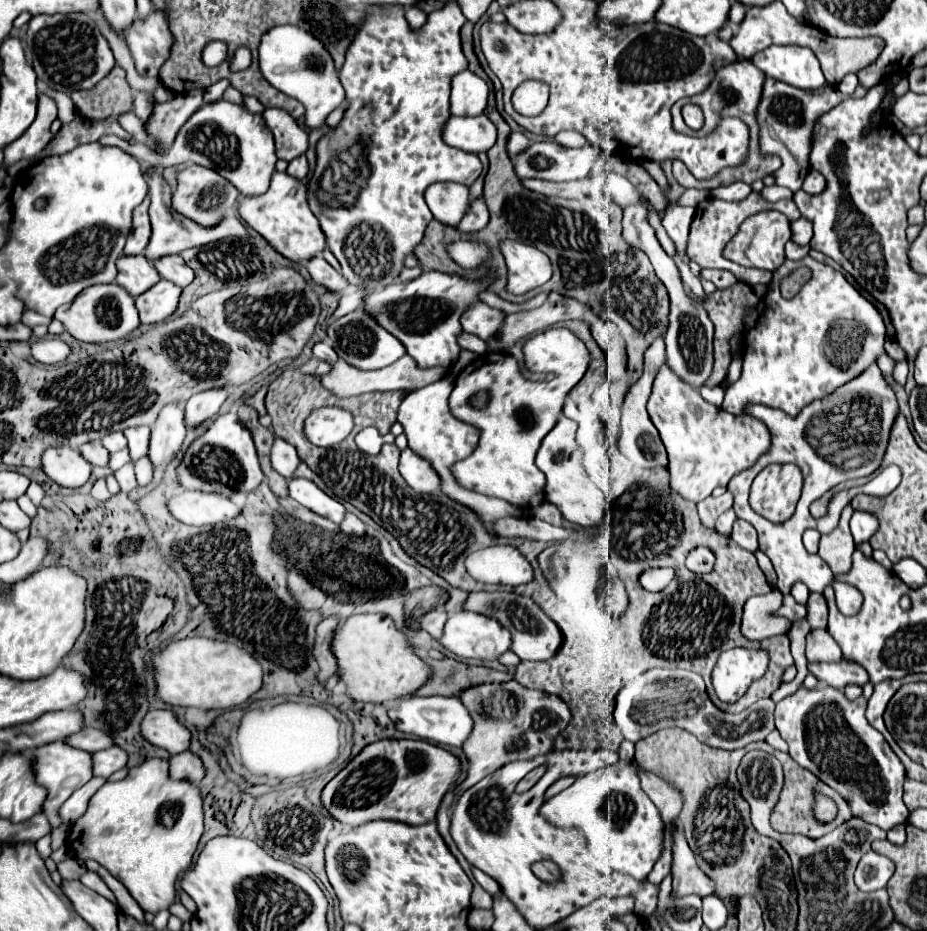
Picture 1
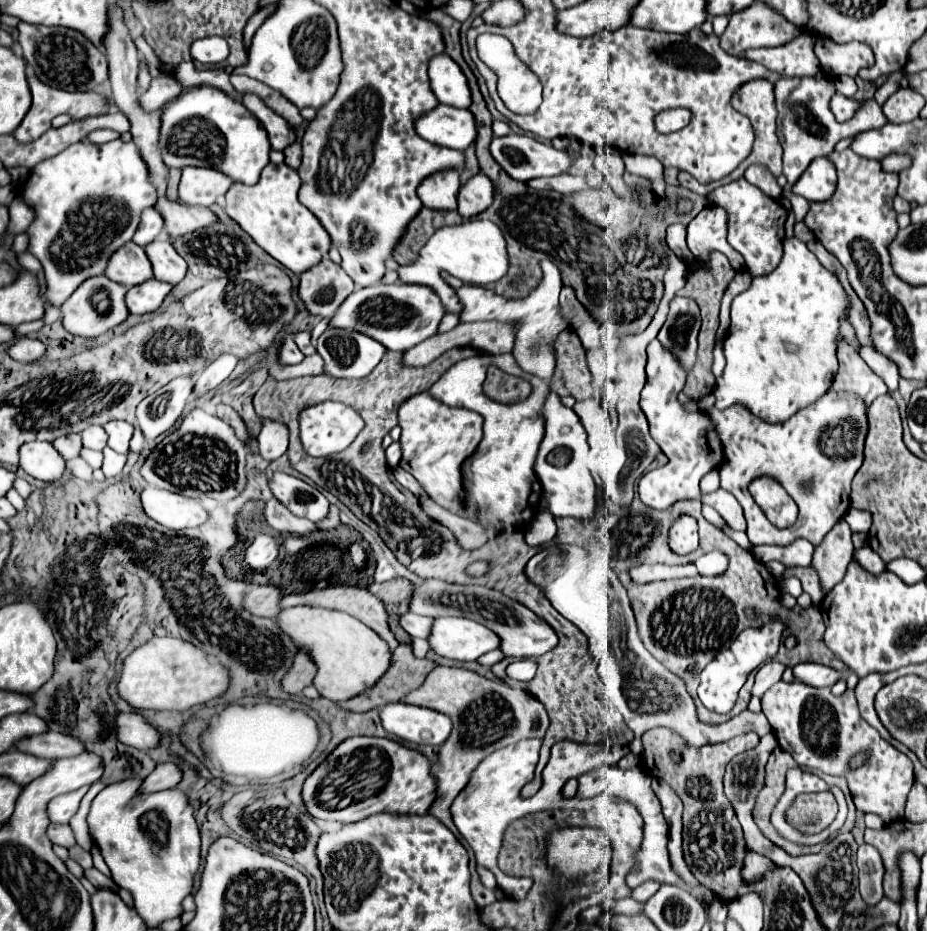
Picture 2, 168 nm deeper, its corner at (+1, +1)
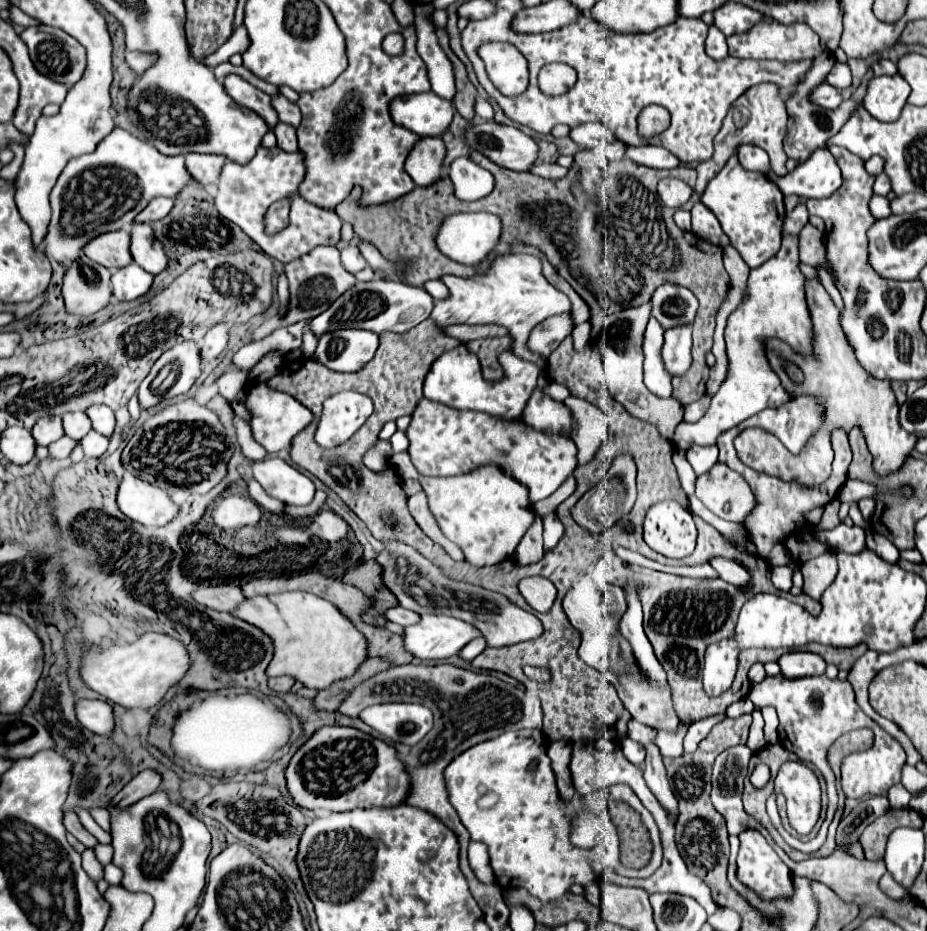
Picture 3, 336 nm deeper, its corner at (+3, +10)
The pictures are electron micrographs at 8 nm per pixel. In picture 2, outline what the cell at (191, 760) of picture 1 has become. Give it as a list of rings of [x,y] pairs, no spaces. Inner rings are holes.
[[[161,763],[153,769],[153,773],[141,783],[139,793],[155,793],[163,789],[171,789],[181,781],[181,771],[173,763]]]

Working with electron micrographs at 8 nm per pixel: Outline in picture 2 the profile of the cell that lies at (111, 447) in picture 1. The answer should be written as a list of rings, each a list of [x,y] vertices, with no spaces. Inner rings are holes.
[[[87,427],[81,433],[81,441],[83,441],[83,447],[101,451],[107,445],[107,433],[103,433],[101,427]]]

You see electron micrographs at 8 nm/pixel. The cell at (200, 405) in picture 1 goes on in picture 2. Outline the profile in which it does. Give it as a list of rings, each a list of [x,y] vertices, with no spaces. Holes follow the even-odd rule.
[[[219,355],[197,379],[195,383],[195,393],[199,395],[207,395],[213,387],[219,387],[235,369],[237,365],[237,357],[235,355]]]

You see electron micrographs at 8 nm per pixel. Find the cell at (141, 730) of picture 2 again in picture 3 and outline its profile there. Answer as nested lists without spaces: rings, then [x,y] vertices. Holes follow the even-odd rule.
[[[77,700],[75,702],[75,712],[79,722],[91,730],[93,734],[101,736],[111,736],[115,728],[115,714],[113,706],[109,706],[103,700]]]

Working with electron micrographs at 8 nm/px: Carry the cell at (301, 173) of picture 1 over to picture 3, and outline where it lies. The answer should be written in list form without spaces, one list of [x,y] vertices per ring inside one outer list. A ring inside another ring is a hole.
[[[279,122],[273,132],[275,132],[275,136],[277,136],[277,146],[279,146],[281,150],[285,150],[285,152],[297,152],[297,150],[299,150],[299,148],[297,148],[295,128],[293,128],[293,126]]]

